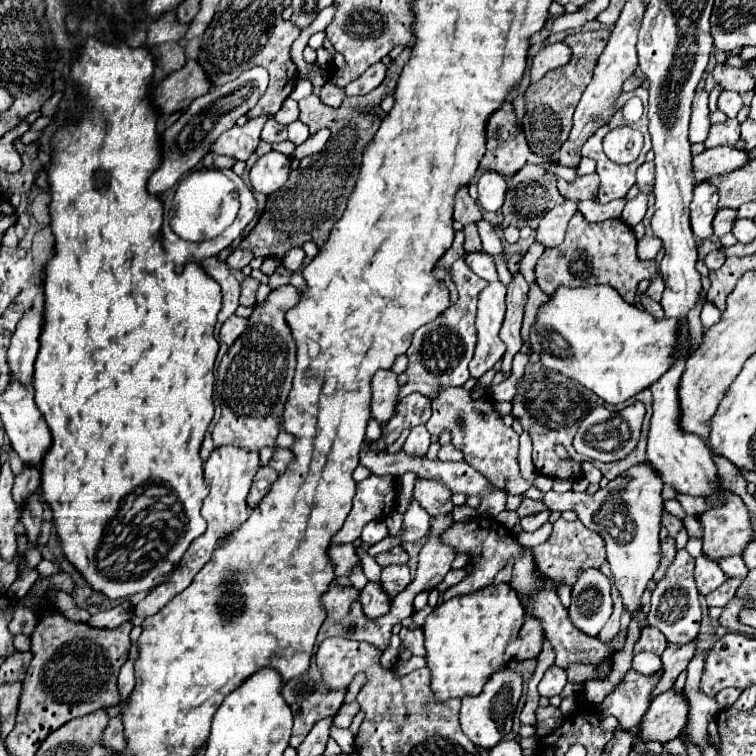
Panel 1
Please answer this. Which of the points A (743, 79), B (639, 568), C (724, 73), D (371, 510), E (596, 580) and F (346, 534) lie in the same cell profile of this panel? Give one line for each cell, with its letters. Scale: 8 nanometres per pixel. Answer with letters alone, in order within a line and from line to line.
A C
B
D F
E

